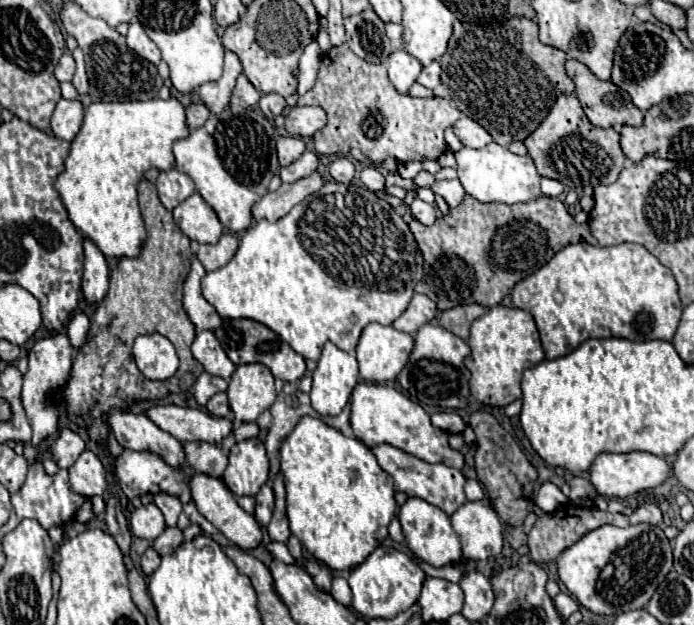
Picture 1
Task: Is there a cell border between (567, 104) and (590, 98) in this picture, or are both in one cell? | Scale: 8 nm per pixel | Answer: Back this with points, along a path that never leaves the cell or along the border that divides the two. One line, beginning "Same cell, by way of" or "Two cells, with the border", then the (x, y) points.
Two cells, with the border (575, 94), (578, 96), (582, 109), (592, 125), (618, 129)

